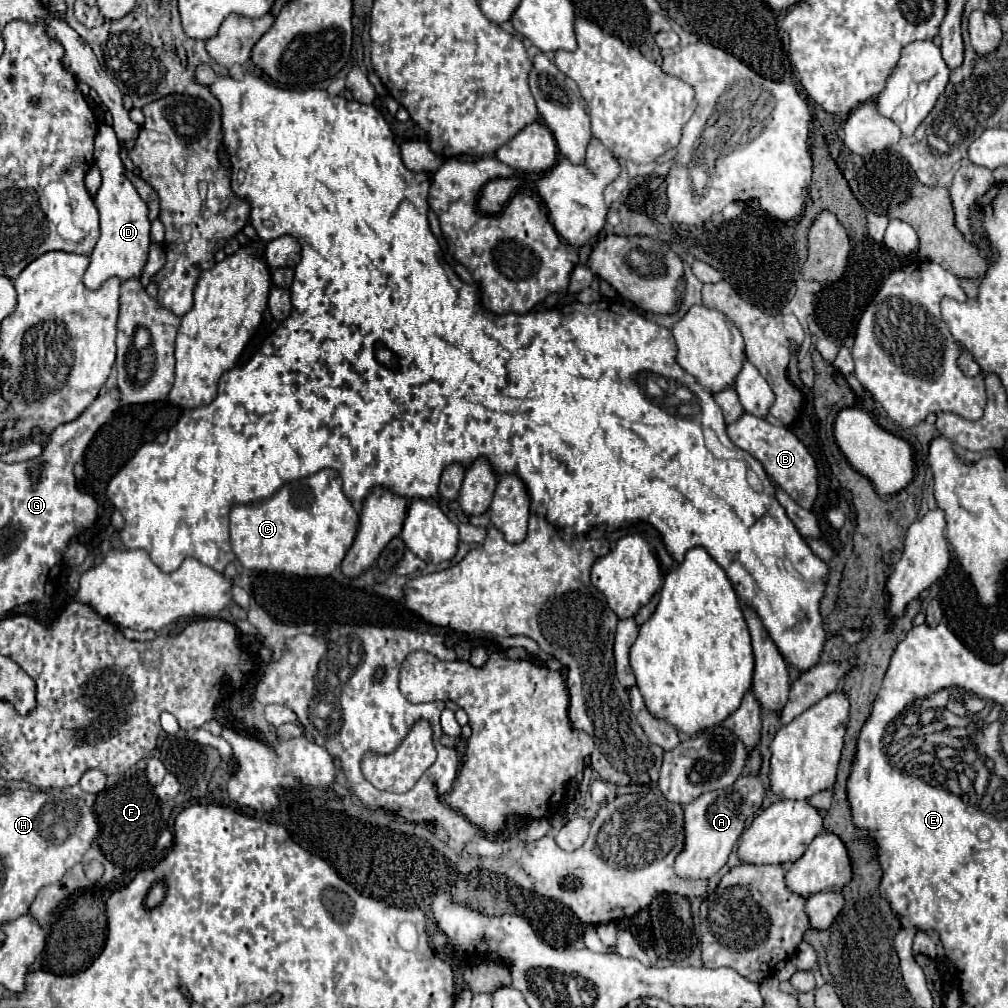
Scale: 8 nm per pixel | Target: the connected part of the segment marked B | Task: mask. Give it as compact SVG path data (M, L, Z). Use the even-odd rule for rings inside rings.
M743 414L739 420L727 424L727 436L729 440L749 452L753 458L757 458L765 472L771 476L773 482L777 482L779 488L783 488L799 506L803 506L805 510L809 510L813 506L813 500L817 498L817 468L815 468L815 460L811 462L807 448L803 446L803 442L785 426L775 426L771 422L767 422L765 418L757 418L753 414Z

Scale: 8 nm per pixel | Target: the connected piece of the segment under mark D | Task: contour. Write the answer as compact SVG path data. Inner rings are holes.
M99 124L99 132L95 136L95 166L101 170L101 188L95 194L95 206L101 216L101 236L91 254L91 264L85 270L85 286L97 290L109 276L117 276L121 280L139 278L149 252L149 220L147 220L147 204L139 198L137 188L127 178L127 170L121 162L121 146L115 136L113 126Z

